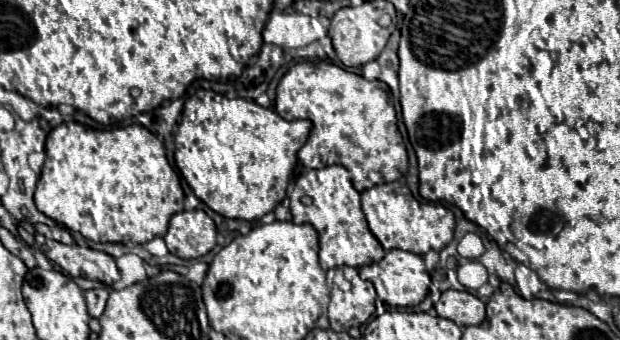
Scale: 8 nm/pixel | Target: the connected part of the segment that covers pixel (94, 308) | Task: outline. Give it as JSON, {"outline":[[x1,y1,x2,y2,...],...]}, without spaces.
{"outline":[[98,288,98,290,86,290,86,304,88,304,88,314,92,318,100,318,104,308,106,308,106,300,108,300,108,290]]}

